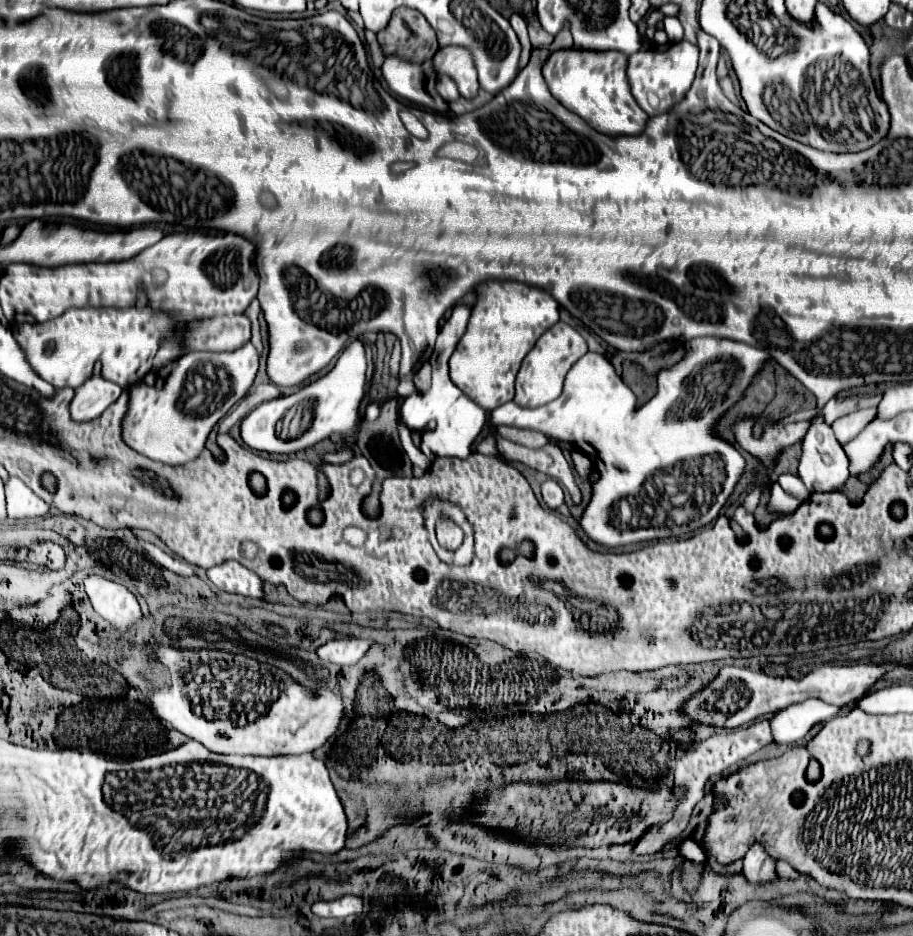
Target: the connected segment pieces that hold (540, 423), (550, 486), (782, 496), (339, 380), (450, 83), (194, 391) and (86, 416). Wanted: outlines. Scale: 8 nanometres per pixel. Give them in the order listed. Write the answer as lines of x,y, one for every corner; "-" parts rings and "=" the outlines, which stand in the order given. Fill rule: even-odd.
715,337
691,339
681,363
657,373
657,395
645,407
637,409
633,405
635,393
613,371
611,361
599,353
585,353
585,357
581,357
569,369
563,393
555,401
535,409
525,409
509,401
491,411
491,425
535,429
543,431
549,439
555,441
567,441
575,447
583,441
593,447
603,465
597,465
599,479
593,483
591,501
585,507
579,525
595,543
617,549
641,541
681,537
715,521
719,509
725,505
741,475
745,473
747,463
743,455
735,445
715,435
715,425
731,409
731,405
743,399
747,387
767,361
769,355
753,345
-
619,505
629,507
629,517
619,517
=
547,479
547,481
541,485
541,493
543,493
543,501
547,503
549,509
557,509
557,507
563,505
563,489
559,487
557,481
=
775,481
769,489
769,503
767,503
767,511
769,513
793,513
801,501
793,495
789,495
787,491
783,491
783,487
=
353,341
341,353
337,365
325,377
319,378
289,397
277,397
253,409
241,423
243,441
251,449
259,451
295,453
331,437
333,433
345,435
349,429
355,429
355,425
361,423
359,407
361,401
365,399
365,371
367,371
365,349
361,341
-
293,429
299,429
299,433
293,435
-
277,431
287,439
277,435
=
439,75
439,81
437,81
437,91
441,93
441,97
451,103
451,101
457,101
461,95
457,93
457,85
451,77
445,77
445,75
=
245,343
243,347
239,347
235,351
221,351
221,353
191,351
183,357
179,357
175,363
171,363
171,373
165,379
163,391
159,391
157,387
151,387
149,393
139,393
139,383
129,389
129,409
127,409
127,413
123,417
123,425
121,425
123,441
137,453
141,453
153,461
161,461
165,465
185,465
185,463
197,459
205,447
207,435
217,425
217,421
221,417
225,417
227,411
239,399
243,399
247,395
247,391
251,389
251,381
257,373
257,363
259,363
259,355
252,343
=
93,375
89,381
85,381
81,387
77,387
75,397
71,401
71,417
75,421
89,421
101,415
117,397
123,393
123,389
99,375

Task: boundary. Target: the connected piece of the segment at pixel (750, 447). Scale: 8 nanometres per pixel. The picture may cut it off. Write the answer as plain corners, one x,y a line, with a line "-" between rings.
753,419
741,421
735,427
735,439
739,441
739,445
745,451
757,455
769,467
783,447
793,445
793,443
797,443
797,441
801,441
805,437
805,433
809,429
809,421
789,423
789,425
767,423
765,433
763,433
761,439
751,437
751,427
753,427

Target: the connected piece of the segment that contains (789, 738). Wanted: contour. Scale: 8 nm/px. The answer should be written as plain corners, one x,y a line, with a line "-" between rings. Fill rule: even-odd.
809,699
787,709
777,711
771,717
773,741
779,745
791,745
803,739
815,723
825,723
839,713
835,705
827,705
819,699

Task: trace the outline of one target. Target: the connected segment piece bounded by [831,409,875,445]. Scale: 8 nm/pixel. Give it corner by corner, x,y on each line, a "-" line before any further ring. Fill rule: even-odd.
863,409
863,411
855,411
849,413
845,417
839,417
831,427
835,431
835,437
841,445
845,445
847,441
851,441
853,437
857,437
863,427
875,419
875,409

